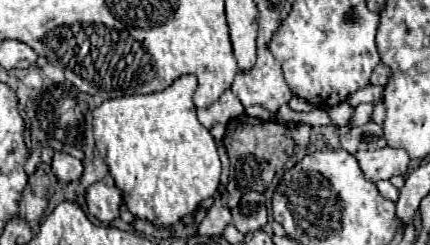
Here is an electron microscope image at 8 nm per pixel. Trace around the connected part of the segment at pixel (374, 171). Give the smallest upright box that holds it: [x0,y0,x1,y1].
[355,145,411,183]

